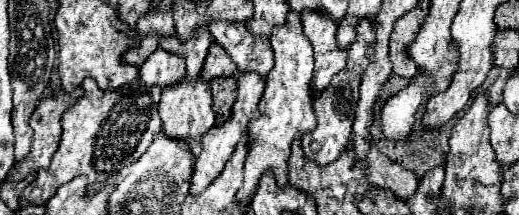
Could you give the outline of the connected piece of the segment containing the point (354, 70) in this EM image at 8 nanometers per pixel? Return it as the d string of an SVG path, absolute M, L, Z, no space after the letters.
M367 20L359 22L357 40L355 40L353 48L349 50L347 66L333 76L333 80L325 88L325 92L321 92L321 96L313 102L315 116L317 116L317 128L313 132L309 132L307 136L303 136L301 146L303 146L305 158L317 162L319 166L327 166L327 164L335 162L351 144L351 126L353 126L353 120L355 120L355 104L359 100L361 76L363 76L365 68L369 66L367 52L373 46L373 42L375 42L375 32L373 32L371 24L367 24Z

